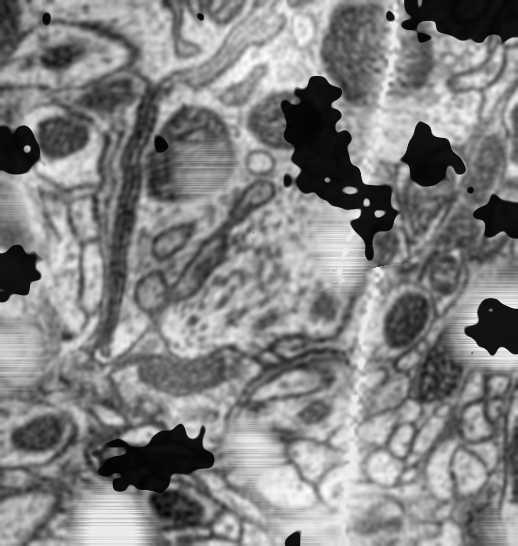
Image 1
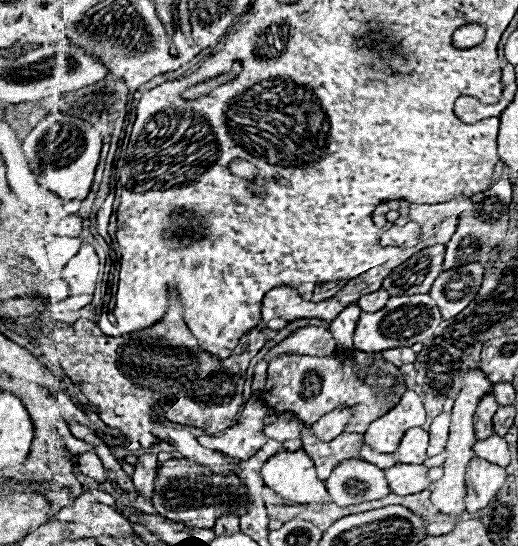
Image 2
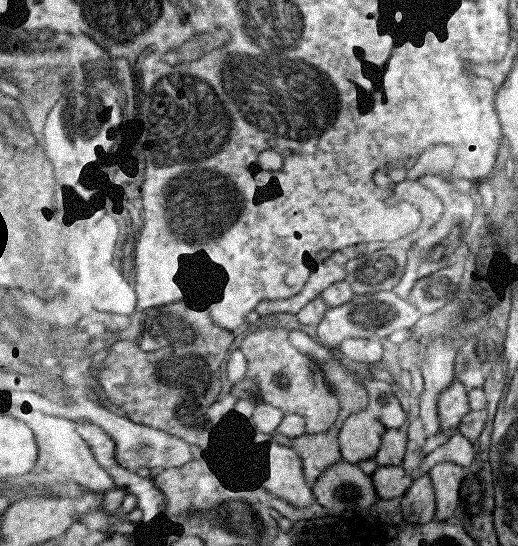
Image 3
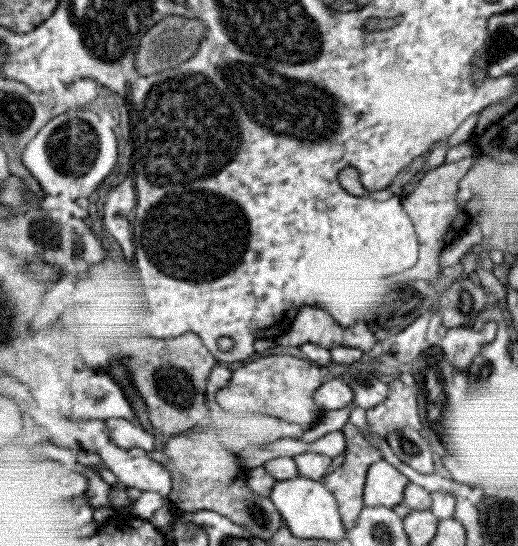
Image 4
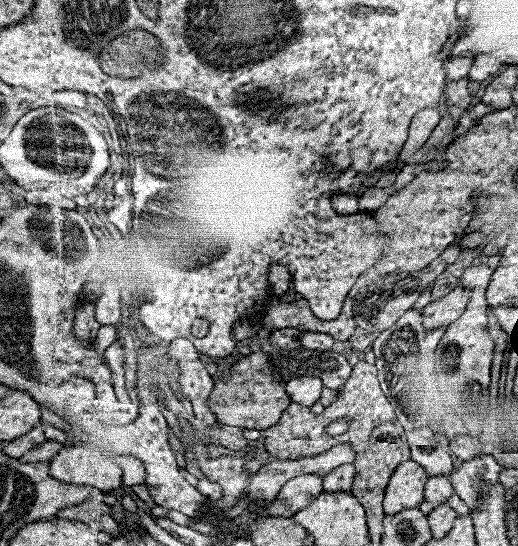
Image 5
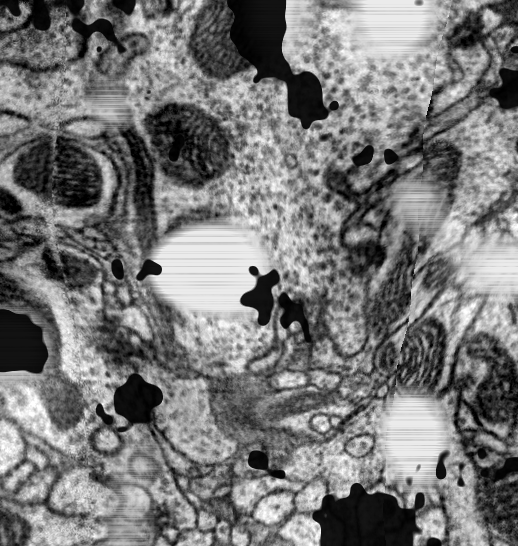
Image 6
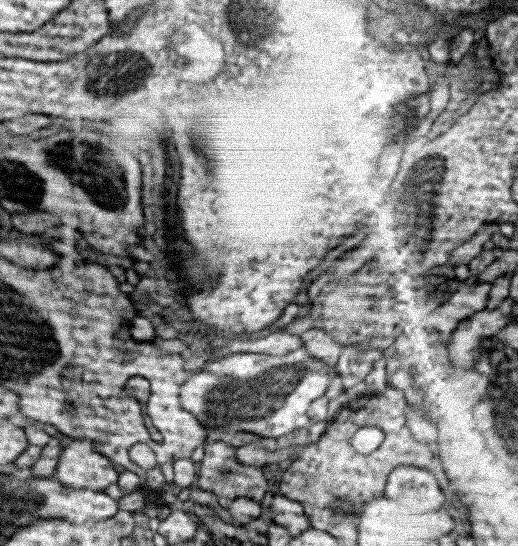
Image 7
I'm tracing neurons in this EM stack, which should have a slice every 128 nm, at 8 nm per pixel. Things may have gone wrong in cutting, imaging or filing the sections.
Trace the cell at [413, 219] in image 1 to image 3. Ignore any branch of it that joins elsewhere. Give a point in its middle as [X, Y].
[447, 243]

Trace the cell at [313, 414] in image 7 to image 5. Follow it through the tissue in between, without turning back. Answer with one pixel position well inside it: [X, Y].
[305, 390]

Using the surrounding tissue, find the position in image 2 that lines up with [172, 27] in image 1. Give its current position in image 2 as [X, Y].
[158, 39]

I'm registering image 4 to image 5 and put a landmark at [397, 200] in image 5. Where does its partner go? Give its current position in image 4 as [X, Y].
[409, 198]

